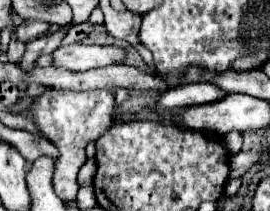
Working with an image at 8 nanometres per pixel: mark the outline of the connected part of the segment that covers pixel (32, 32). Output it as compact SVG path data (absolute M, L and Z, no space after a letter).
M26 20L26 22L22 22L20 26L16 26L16 38L20 40L20 42L28 42L28 40L32 40L32 38L36 38L36 36L42 36L46 30L48 30L48 26L50 24L46 24L46 22L34 22L34 20Z

